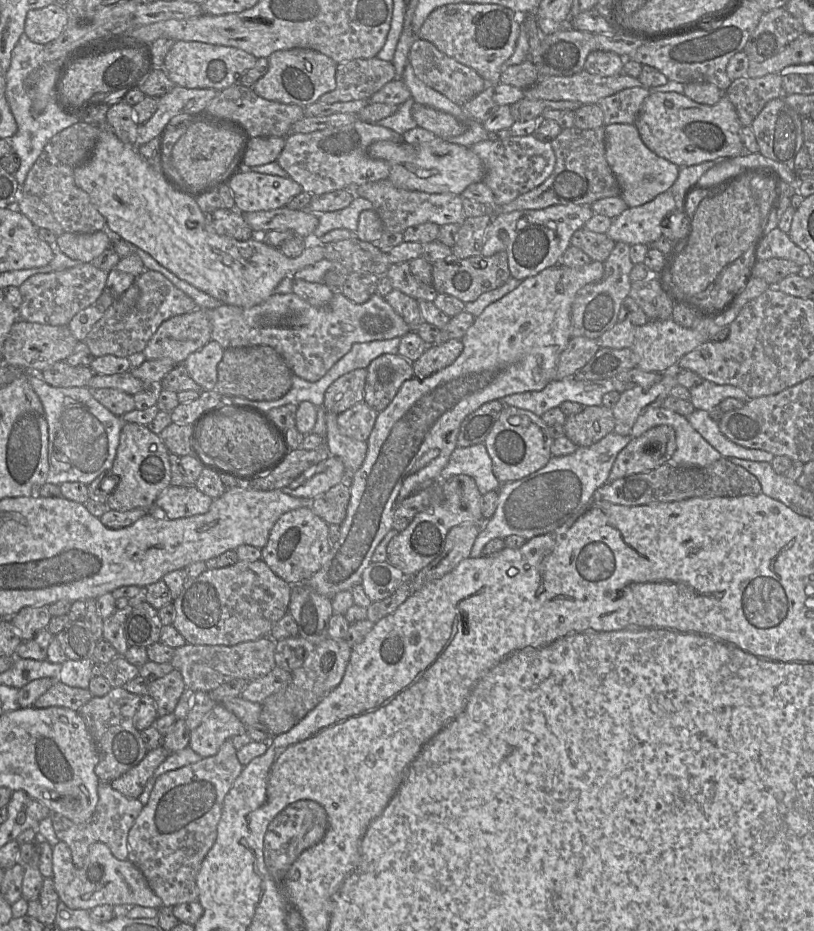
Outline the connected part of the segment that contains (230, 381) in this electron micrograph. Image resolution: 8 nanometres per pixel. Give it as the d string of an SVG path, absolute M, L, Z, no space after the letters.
M250 346L224 349L217 366L215 390L223 396L221 402L240 396L254 401L273 401L286 395L292 386L293 372L284 359L270 346Z

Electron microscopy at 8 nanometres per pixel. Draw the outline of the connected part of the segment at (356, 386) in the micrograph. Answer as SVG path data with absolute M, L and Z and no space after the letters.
M356 369L336 379L325 392L324 409L340 414L363 402L366 377L366 369Z

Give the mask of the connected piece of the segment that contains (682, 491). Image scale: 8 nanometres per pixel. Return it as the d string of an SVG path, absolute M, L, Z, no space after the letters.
M721 457L706 467L680 468L669 463L641 473L606 482L593 495L594 501L606 501L624 506L665 503L689 498L741 497L762 494L758 479L743 467Z

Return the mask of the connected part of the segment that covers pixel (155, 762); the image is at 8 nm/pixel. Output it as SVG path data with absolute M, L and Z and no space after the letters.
M163 745L154 750L147 751L144 758L136 766L119 778L111 781L111 786L126 797L139 798L148 780L169 753Z

